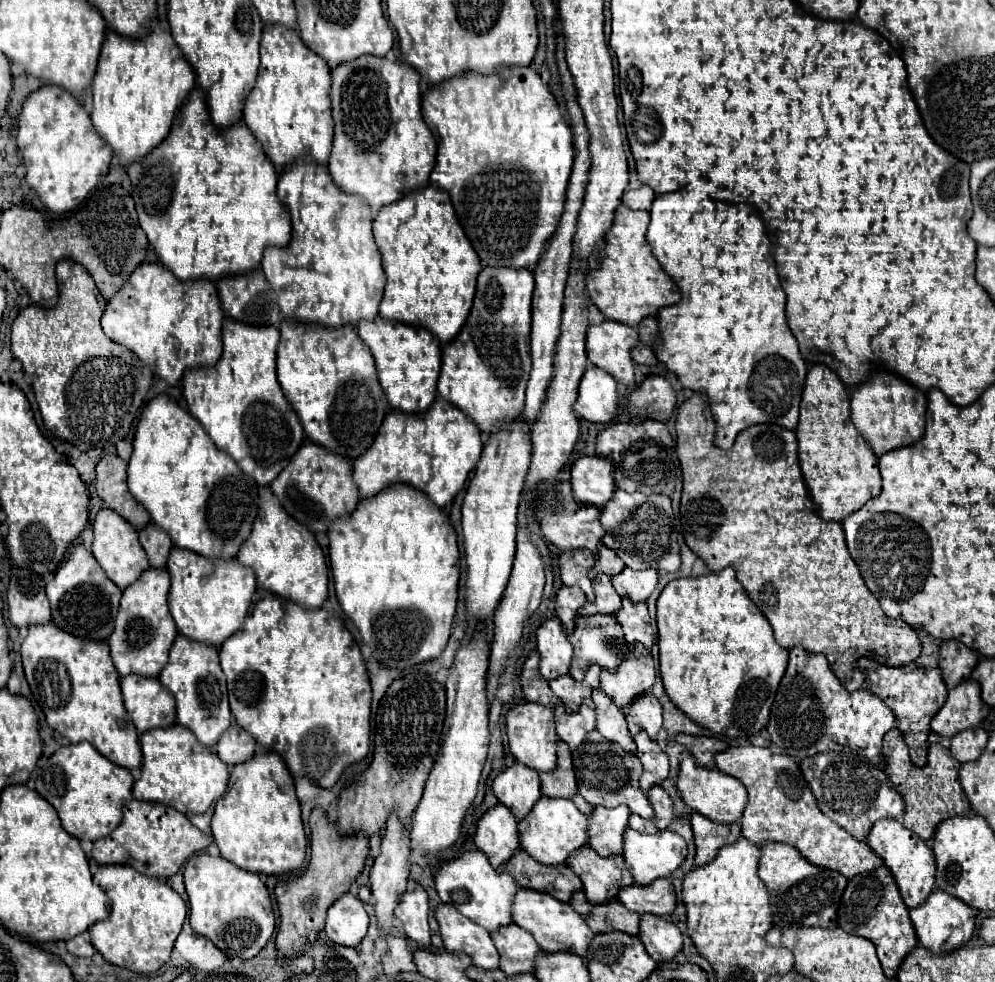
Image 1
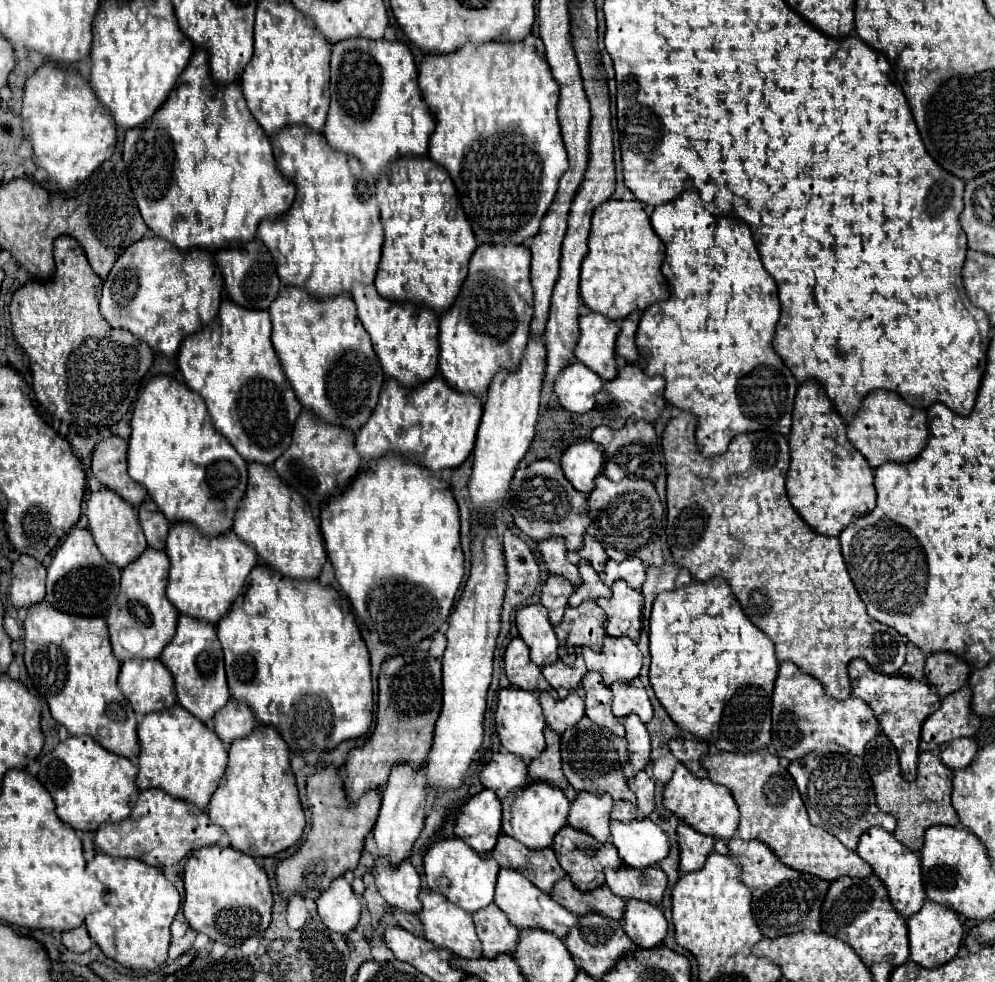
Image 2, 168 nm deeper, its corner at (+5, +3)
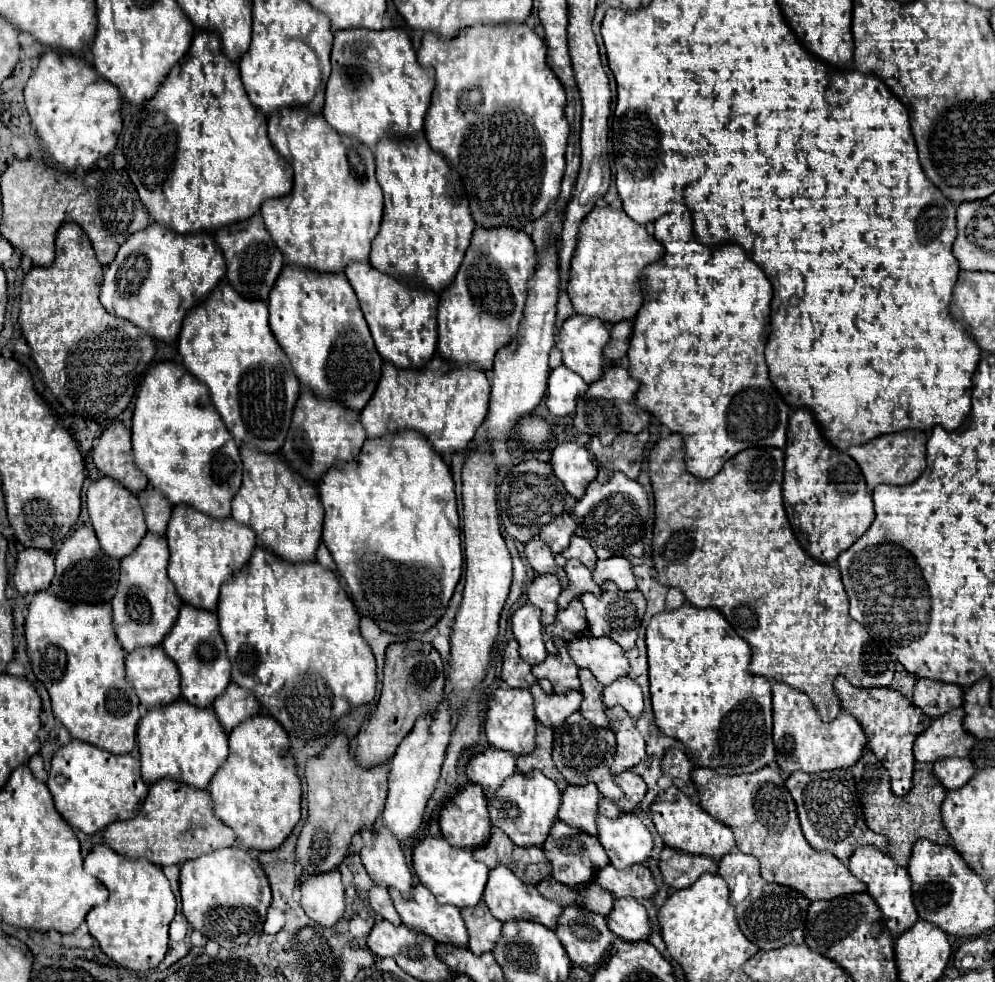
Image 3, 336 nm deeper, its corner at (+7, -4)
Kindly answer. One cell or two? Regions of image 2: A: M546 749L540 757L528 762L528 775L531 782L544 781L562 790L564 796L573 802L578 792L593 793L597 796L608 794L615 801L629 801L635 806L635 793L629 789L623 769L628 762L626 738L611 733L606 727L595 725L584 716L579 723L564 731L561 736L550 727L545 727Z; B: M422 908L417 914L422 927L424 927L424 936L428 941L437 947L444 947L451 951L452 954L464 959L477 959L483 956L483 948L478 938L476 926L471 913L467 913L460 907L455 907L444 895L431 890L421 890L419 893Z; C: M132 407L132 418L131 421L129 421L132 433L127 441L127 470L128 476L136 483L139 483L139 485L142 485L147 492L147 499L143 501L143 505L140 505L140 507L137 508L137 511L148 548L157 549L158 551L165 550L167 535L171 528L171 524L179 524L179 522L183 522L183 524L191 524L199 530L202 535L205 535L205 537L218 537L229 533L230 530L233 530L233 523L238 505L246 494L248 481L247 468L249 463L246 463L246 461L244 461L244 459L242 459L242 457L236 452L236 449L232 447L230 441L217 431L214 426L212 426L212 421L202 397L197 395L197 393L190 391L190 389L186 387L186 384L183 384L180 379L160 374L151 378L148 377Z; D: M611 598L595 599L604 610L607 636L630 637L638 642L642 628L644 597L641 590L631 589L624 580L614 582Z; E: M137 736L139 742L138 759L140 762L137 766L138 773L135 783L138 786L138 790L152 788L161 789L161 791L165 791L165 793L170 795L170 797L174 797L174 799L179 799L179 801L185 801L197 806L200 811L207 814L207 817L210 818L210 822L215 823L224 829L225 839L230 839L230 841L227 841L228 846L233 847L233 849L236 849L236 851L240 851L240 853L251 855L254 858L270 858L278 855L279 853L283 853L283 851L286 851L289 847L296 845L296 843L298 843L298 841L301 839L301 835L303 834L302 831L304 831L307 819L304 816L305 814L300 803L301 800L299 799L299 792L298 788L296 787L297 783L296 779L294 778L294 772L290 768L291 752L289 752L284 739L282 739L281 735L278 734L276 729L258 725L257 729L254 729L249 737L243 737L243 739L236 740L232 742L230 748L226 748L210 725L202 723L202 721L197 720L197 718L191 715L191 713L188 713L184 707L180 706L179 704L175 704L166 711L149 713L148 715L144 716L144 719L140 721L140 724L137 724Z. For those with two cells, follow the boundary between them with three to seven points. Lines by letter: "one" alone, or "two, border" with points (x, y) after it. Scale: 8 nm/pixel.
A: two, border (561, 736), (561, 769), (567, 782), (577, 792)
B: one
C: two, border (148, 496), (159, 510), (170, 524)
D: one
E: two, border (228, 748), (224, 772), (209, 799), (206, 812)

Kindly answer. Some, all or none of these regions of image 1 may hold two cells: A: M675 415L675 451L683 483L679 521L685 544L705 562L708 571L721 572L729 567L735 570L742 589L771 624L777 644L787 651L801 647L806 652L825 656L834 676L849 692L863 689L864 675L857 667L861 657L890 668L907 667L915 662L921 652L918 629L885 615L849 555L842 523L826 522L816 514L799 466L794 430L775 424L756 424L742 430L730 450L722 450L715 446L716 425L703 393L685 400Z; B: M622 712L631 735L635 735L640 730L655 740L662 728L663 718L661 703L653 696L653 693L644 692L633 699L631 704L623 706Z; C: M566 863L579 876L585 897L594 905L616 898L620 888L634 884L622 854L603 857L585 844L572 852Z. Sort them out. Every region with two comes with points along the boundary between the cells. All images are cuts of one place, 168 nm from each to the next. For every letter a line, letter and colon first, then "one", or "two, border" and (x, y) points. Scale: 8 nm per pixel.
A: one
B: one
C: one

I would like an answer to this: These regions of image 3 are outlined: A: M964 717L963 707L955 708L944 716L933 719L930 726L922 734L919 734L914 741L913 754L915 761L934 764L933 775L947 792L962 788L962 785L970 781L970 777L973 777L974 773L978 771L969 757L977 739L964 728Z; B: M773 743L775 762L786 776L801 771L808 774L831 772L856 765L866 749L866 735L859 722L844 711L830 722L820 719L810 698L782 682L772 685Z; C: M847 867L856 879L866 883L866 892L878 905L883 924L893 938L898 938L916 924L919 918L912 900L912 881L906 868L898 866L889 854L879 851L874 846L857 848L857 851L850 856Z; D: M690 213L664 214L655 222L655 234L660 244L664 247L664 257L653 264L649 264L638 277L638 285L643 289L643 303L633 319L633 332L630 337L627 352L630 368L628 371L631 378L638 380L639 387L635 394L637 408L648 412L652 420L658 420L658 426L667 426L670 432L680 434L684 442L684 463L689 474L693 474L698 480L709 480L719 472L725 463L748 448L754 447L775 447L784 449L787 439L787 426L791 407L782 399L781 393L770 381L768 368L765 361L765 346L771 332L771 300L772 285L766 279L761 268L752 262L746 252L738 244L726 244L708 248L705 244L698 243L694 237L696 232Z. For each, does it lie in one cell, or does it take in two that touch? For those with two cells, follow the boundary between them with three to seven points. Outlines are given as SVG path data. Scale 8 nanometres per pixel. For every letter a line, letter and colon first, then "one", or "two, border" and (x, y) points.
A: two, border (968, 757), (943, 757), (932, 763)
B: one
C: one
D: one

